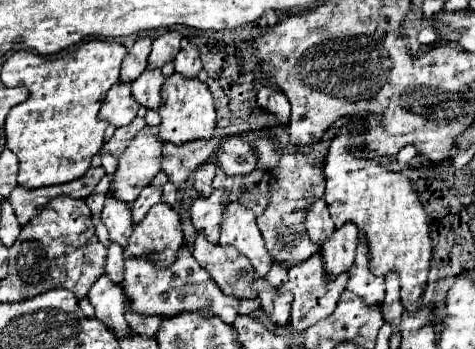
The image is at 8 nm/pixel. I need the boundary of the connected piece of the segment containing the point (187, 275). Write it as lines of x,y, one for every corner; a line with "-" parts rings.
181,246
175,264
171,264
169,268
159,268
147,258
127,258
123,292
129,300
131,310
135,310
137,314
155,314
171,318
181,312
203,312
209,316
219,316
227,324
233,324
233,320
237,318
239,302
219,290
207,270
197,264
193,254
189,252
189,246

